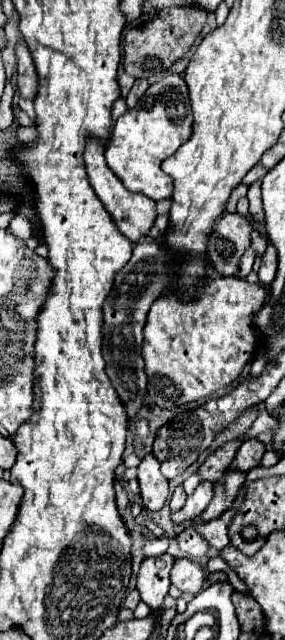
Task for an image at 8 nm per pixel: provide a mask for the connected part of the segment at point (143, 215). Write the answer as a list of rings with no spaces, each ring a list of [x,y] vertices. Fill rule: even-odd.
[[[88,135],[88,143],[86,143],[86,151],[84,151],[84,161],[86,161],[86,171],[88,171],[88,179],[90,185],[96,193],[96,197],[102,201],[104,209],[110,213],[110,217],[114,219],[114,223],[118,225],[120,233],[124,237],[128,237],[132,243],[138,243],[148,229],[152,227],[154,219],[156,219],[156,209],[154,209],[154,201],[150,201],[148,197],[140,195],[140,193],[130,193],[128,189],[124,189],[122,181],[118,181],[118,177],[114,177],[114,173],[110,171],[110,167],[104,161],[104,147],[102,141],[94,135]]]

